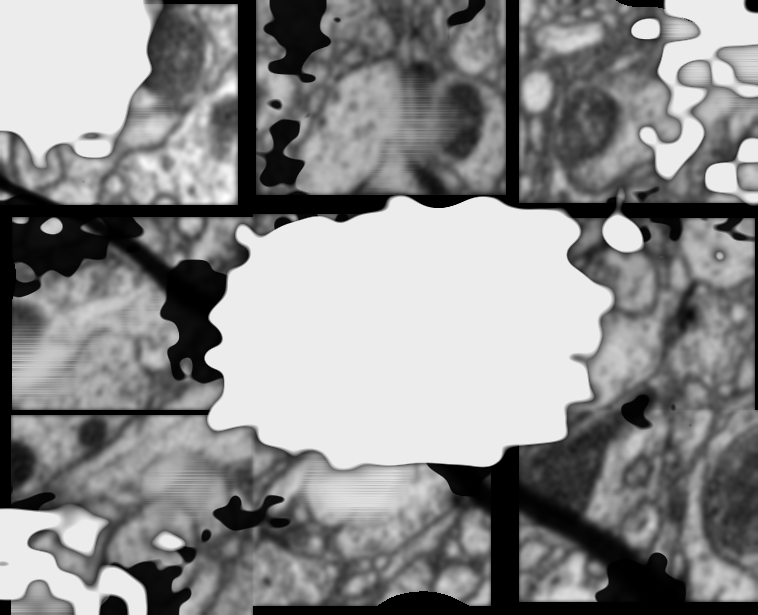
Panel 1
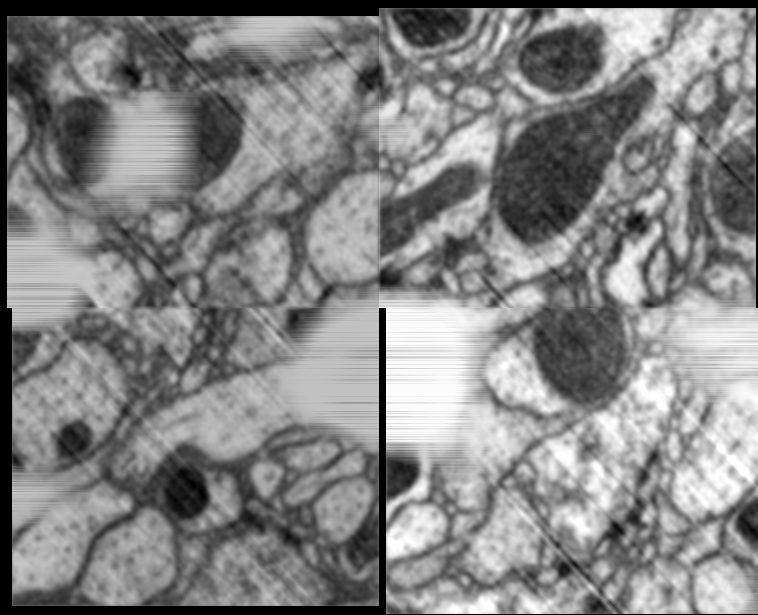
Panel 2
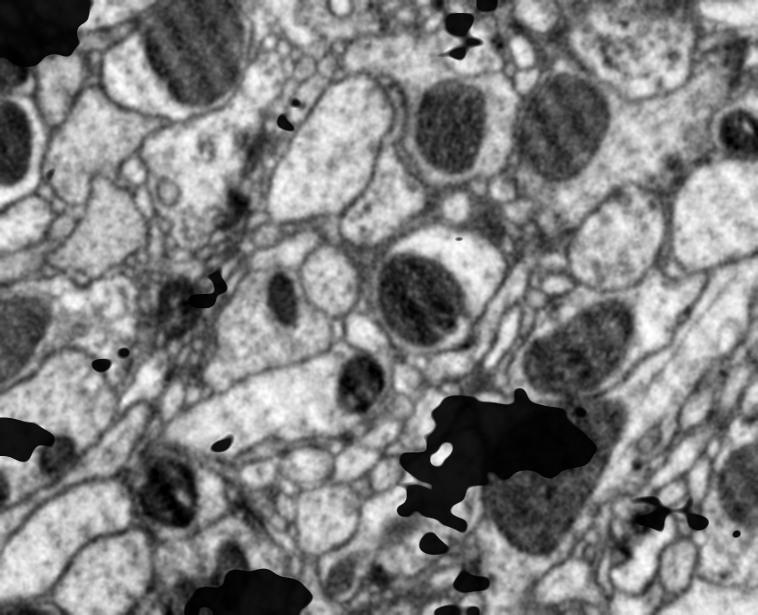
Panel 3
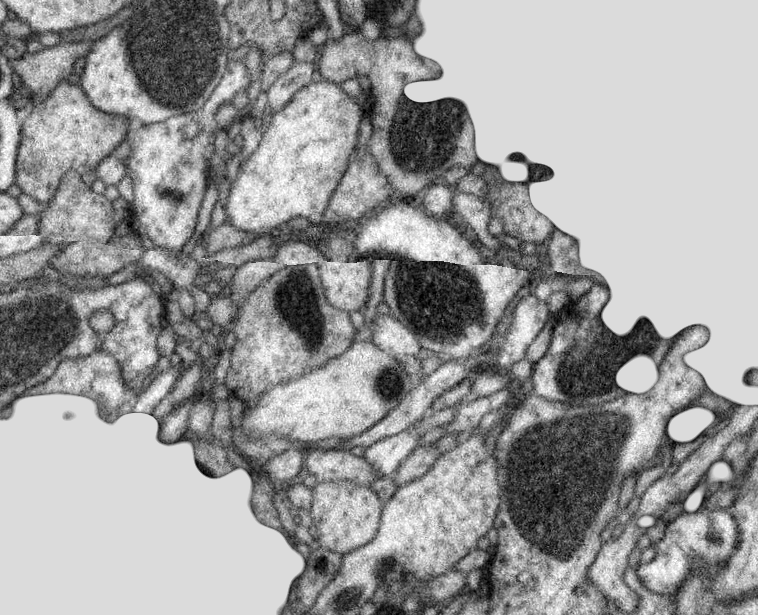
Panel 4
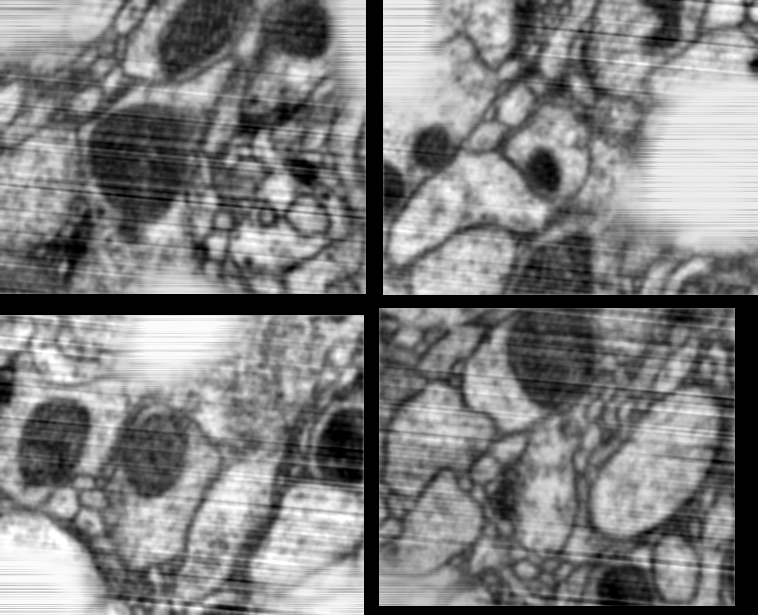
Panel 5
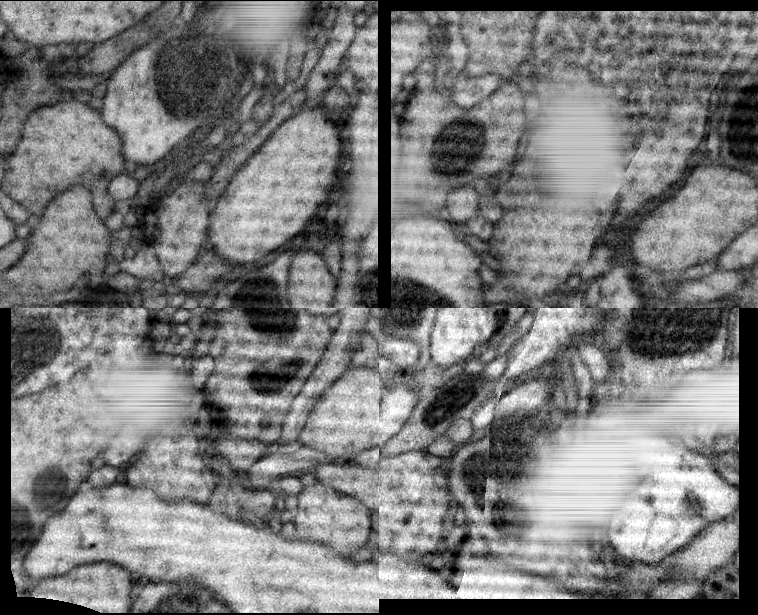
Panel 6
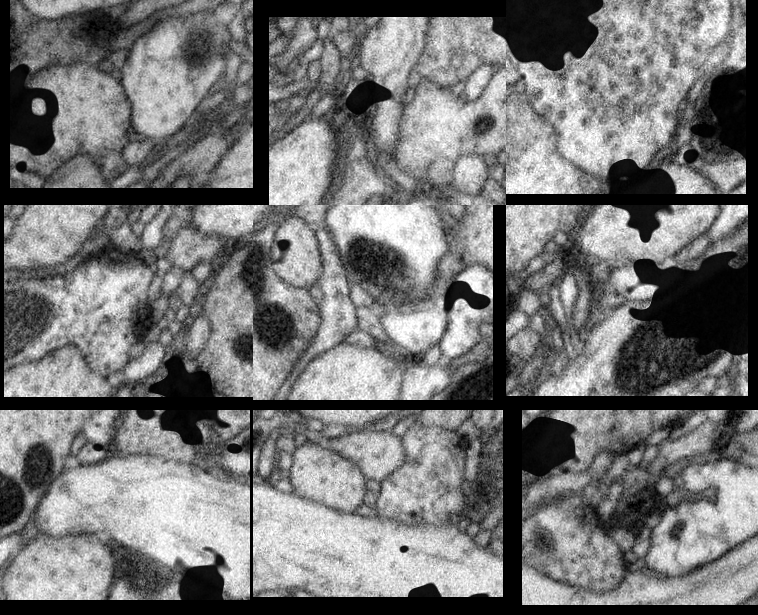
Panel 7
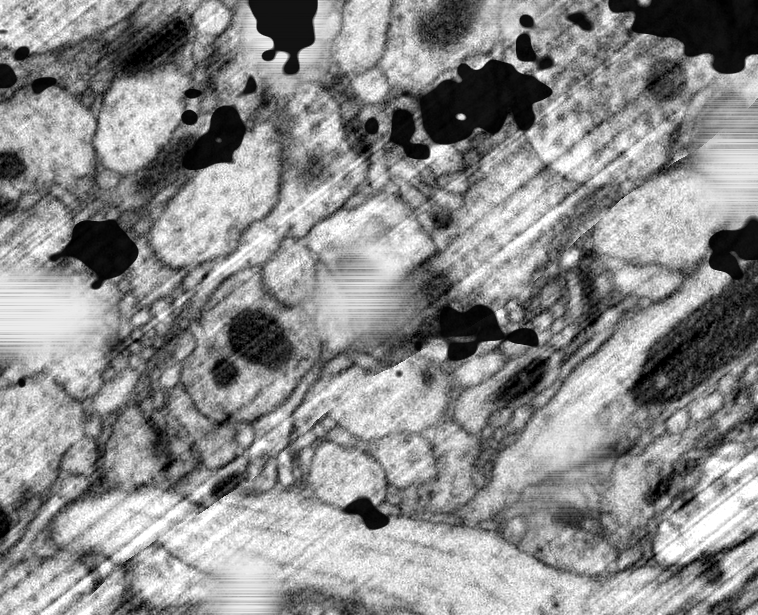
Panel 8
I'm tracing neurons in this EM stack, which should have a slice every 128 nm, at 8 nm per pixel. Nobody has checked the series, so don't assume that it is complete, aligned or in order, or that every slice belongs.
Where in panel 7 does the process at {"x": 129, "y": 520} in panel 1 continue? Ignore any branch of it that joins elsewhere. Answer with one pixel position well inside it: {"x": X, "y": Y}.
{"x": 52, "y": 585}

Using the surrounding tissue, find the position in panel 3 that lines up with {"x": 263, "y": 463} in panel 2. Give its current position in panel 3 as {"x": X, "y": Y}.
{"x": 251, "y": 472}

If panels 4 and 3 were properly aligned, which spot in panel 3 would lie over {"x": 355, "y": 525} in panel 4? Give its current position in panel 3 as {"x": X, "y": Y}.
{"x": 334, "y": 524}

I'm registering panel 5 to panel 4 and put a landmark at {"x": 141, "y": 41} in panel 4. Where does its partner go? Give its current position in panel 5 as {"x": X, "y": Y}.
{"x": 518, "y": 340}

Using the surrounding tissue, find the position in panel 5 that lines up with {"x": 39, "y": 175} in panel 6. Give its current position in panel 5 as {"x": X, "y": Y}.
{"x": 401, "y": 456}

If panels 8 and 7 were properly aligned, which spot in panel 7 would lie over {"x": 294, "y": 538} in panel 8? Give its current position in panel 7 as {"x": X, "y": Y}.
{"x": 276, "y": 532}

